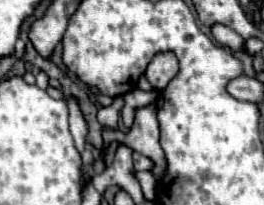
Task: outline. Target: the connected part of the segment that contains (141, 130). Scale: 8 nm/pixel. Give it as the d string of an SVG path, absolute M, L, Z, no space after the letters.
M147 104L147 106L141 106L135 110L133 126L125 134L123 142L129 148L149 156L155 162L155 168L153 168L155 178L163 176L165 158L163 158L163 150L159 146L159 122L157 122L155 104Z

